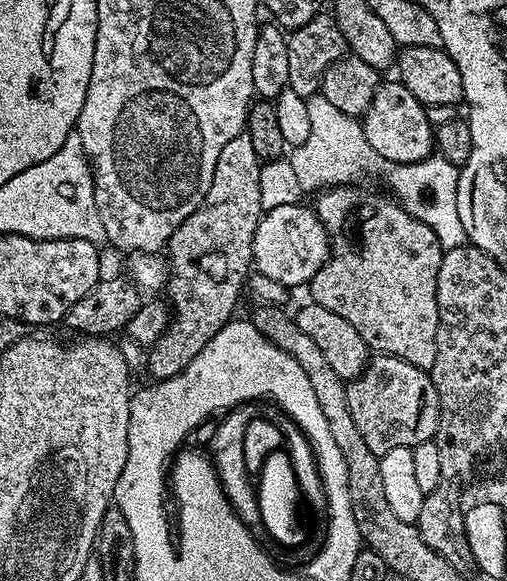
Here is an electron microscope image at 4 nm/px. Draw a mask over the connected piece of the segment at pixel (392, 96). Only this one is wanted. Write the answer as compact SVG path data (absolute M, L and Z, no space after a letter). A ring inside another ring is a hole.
M385 79L380 83L374 94L374 100L364 111L362 123L366 134L366 142L370 142L370 146L383 160L389 160L392 164L413 164L433 155L434 126L428 120L425 105L420 104L418 98L414 98L414 94L410 94L410 90L406 90L406 86L401 84L399 79Z

